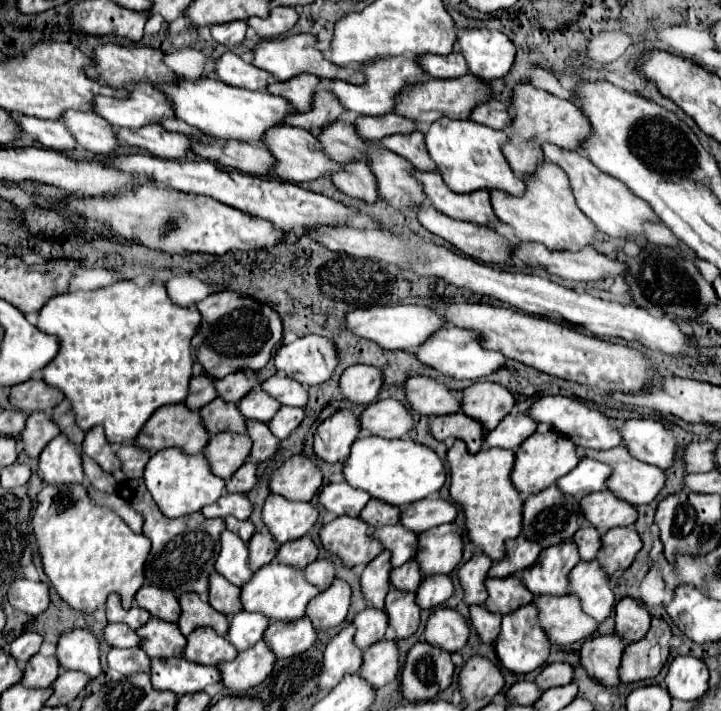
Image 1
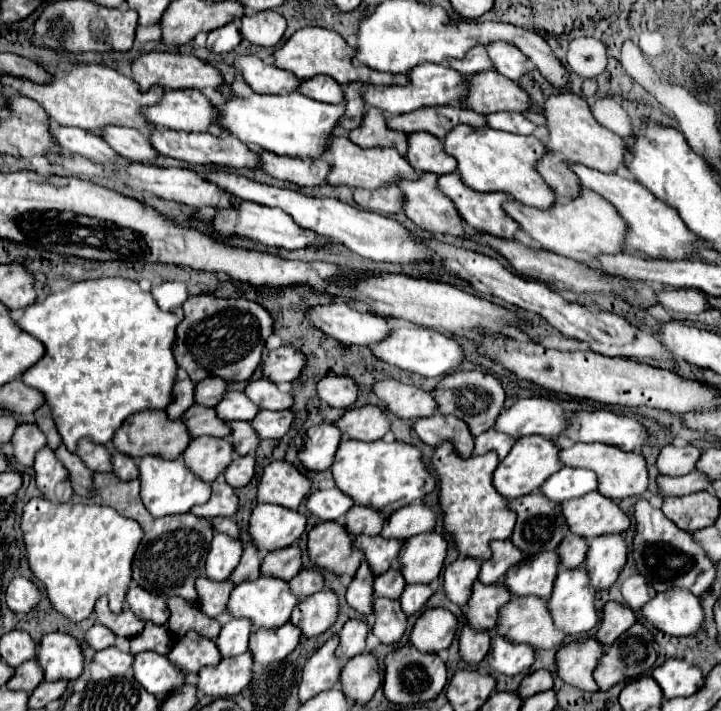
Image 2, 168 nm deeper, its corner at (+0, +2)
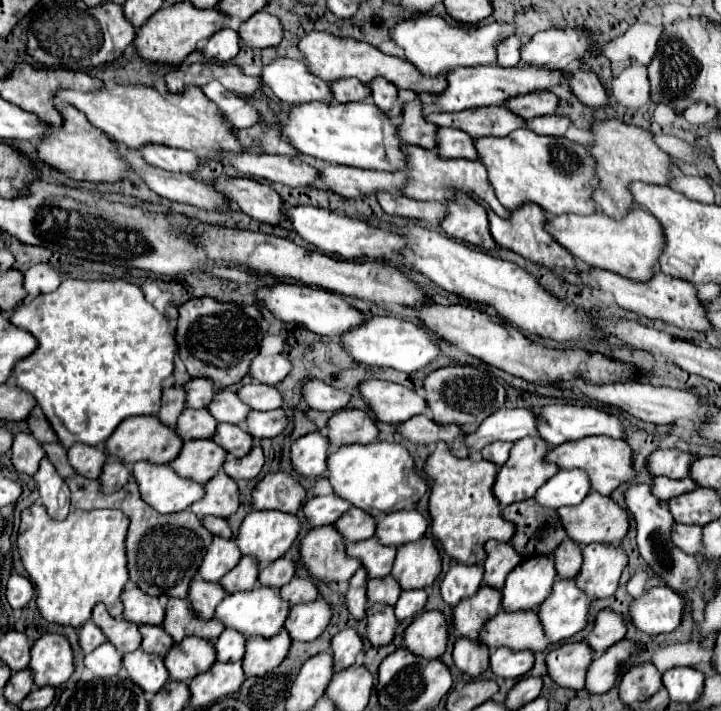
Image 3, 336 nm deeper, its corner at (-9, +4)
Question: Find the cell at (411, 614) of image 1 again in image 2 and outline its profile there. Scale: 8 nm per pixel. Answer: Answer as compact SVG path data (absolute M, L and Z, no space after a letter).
M375 598L373 612L375 612L373 634L383 644L397 644L407 630L407 616L403 614L399 600Z

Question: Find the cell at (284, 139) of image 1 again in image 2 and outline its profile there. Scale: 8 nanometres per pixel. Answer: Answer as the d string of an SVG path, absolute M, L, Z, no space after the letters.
M331 134L331 138L327 138L327 150L323 150L323 158L329 162L331 170L327 174L327 184L345 184L345 186L353 186L353 188L379 188L383 184L391 184L397 182L399 178L415 178L415 170L409 166L409 162L397 154L397 150L393 148L369 148L363 150L359 146L355 146L349 138L345 136L335 136Z

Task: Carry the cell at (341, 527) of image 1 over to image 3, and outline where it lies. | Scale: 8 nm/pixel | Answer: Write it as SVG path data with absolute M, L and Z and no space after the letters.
M334 526L312 528L300 542L300 562L322 582L346 582L360 562L346 556L346 544Z

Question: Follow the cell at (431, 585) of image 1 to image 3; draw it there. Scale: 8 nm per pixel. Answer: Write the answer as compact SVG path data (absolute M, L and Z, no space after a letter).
M404 590L398 598L398 602L394 604L394 614L398 620L406 620L406 618L414 618L416 614L422 612L424 604L426 604L426 590Z

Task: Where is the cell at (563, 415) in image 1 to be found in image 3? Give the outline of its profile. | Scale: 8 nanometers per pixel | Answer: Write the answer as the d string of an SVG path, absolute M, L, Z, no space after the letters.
M500 408L492 416L488 416L480 428L466 436L466 446L470 450L470 458L478 458L480 450L496 440L516 442L524 436L536 436L536 416L528 408Z

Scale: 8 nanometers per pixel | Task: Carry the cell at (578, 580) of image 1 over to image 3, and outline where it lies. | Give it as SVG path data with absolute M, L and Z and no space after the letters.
M556 580L548 600L538 608L538 620L550 644L562 642L584 630L588 620L588 596L576 588L574 580Z

